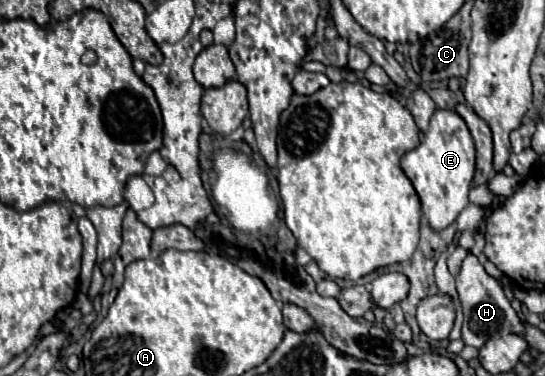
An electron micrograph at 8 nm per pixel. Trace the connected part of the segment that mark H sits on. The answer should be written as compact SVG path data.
M468 255L464 259L462 271L456 277L456 287L458 287L460 303L462 303L462 309L464 309L462 341L466 345L472 345L472 347L480 349L488 341L490 335L514 333L514 335L522 335L524 337L524 323L516 315L516 311L512 309L510 301L506 299L506 295L502 291L502 285L484 271L484 267L478 263L478 259L474 255Z

